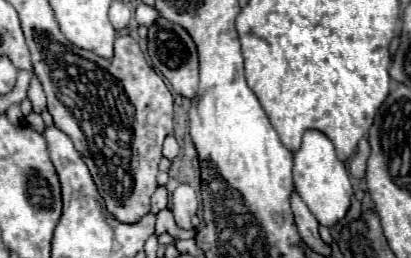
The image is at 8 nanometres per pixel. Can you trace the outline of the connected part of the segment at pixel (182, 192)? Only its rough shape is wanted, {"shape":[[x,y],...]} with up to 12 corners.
{"shape":[[180,184],[172,194],[176,224],[192,228],[198,212],[196,190]]}

